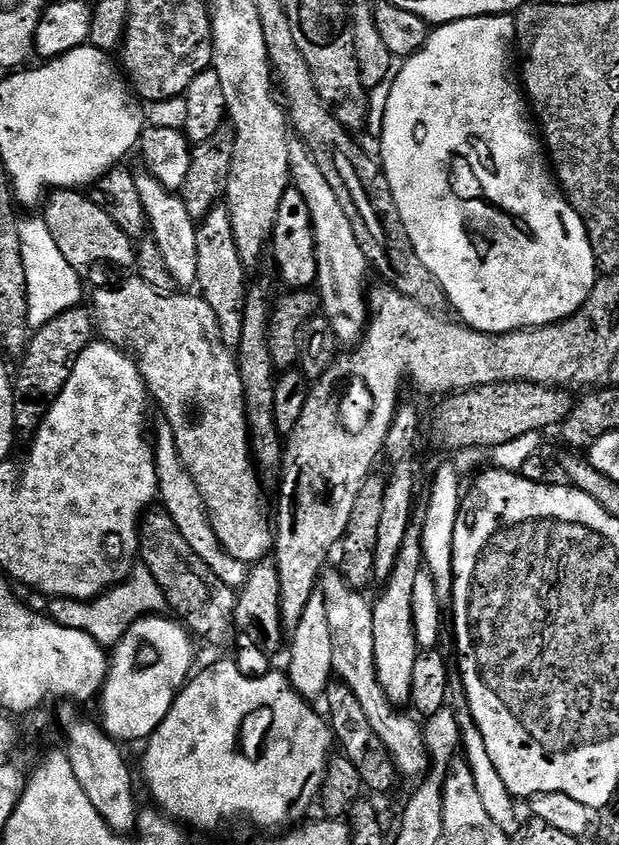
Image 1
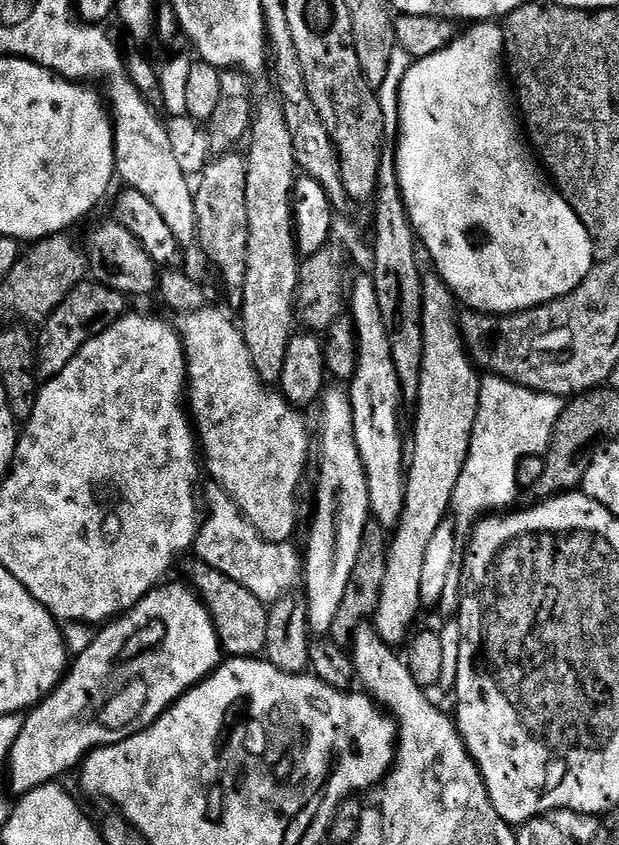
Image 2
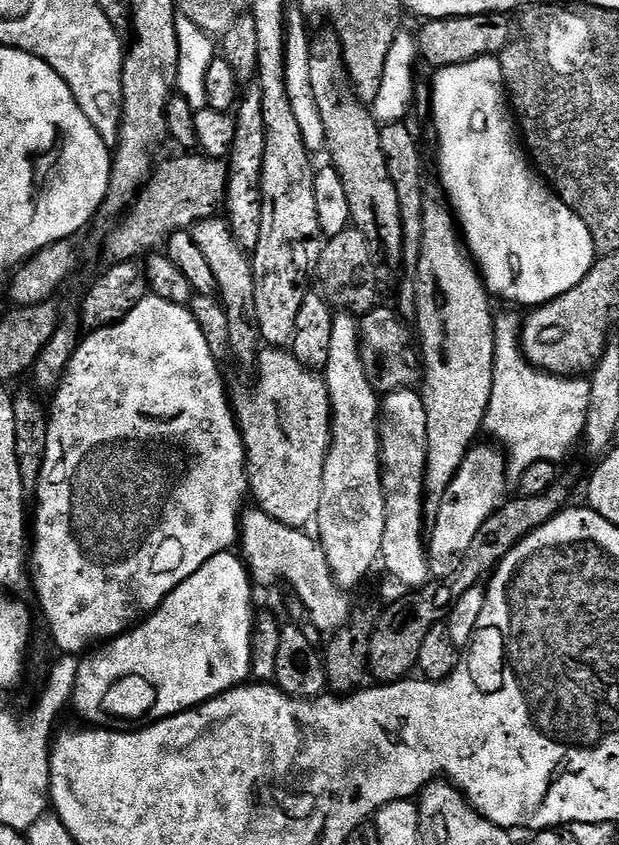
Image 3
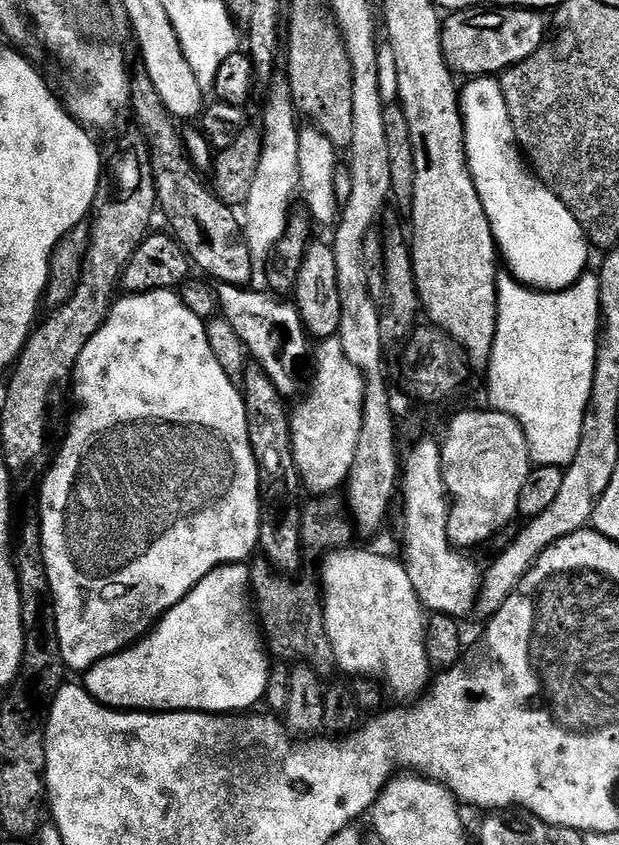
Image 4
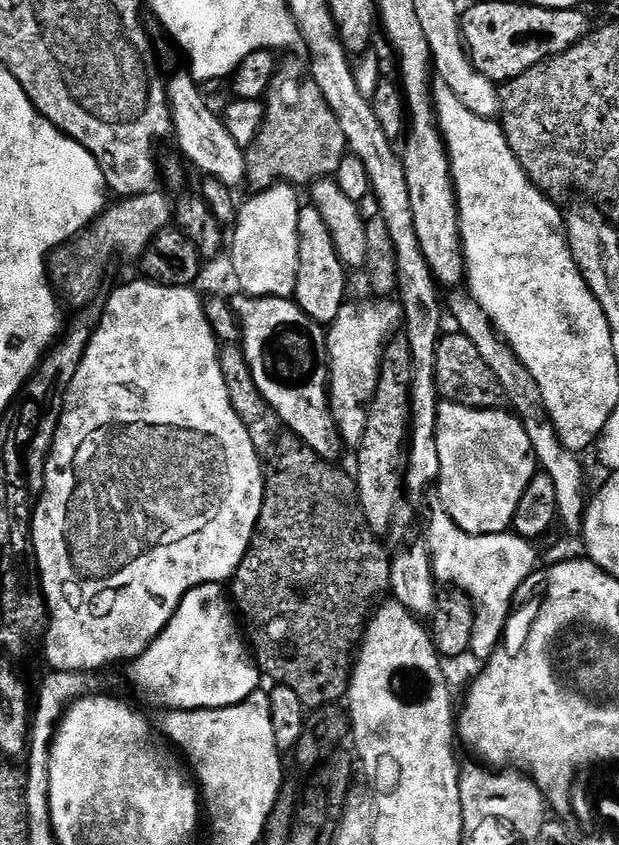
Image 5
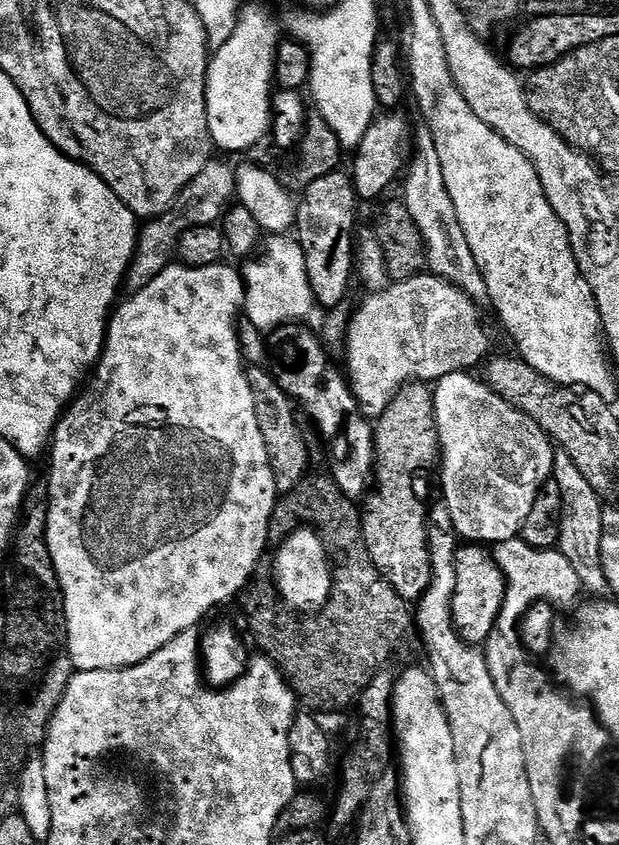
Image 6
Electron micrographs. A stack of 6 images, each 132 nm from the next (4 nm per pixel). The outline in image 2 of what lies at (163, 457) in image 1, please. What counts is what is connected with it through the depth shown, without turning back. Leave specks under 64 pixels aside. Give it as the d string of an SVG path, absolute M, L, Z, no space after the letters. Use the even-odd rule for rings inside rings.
M210 485L206 492L206 508L203 524L194 546L195 555L207 562L211 568L226 574L246 590L250 590L260 601L271 606L301 585L304 576L304 560L293 547L294 544L270 543L244 515L223 487ZM208 508L210 510L208 514Z

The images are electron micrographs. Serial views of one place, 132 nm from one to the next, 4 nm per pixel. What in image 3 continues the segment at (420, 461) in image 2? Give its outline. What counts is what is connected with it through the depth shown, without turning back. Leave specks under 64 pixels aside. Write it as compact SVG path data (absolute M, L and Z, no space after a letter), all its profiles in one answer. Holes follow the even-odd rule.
M425 199L424 213L422 214L422 240L420 257L414 265L414 281L416 284L417 304L416 316L414 319L416 325L420 327L420 336L418 332L418 344L424 347L424 356L422 352L422 395L424 405L426 406L426 434L428 435L428 461L424 471L424 510L425 513L434 514L439 510L439 504L442 502L442 496L450 486L451 480L458 472L469 448L477 441L476 435L481 434L484 427L484 415L487 412L487 404L490 402L491 386L494 383L494 360L495 360L495 324L494 313L492 314L493 301L490 299L490 293L484 287L484 281L473 262L465 245L462 243L461 233L458 231L458 225L454 219L454 213L443 199L432 200Z

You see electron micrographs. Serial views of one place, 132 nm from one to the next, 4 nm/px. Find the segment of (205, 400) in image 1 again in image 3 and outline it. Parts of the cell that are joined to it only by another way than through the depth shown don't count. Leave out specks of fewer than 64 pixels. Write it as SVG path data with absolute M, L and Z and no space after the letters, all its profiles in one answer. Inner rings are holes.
M268 346L259 353L259 360L256 361L254 367L256 374L256 392L240 392L231 397L230 403L234 409L236 418L236 427L240 430L240 436L244 440L244 454L246 457L246 467L248 470L248 487L250 489L251 499L256 499L255 507L276 519L280 523L284 523L288 527L296 529L307 529L309 525L316 519L316 511L319 508L319 498L322 494L323 484L323 467L326 466L328 447L331 442L331 426L329 424L329 402L327 384L323 375L317 374L313 369L305 368L299 364L291 351L285 350L280 346Z

